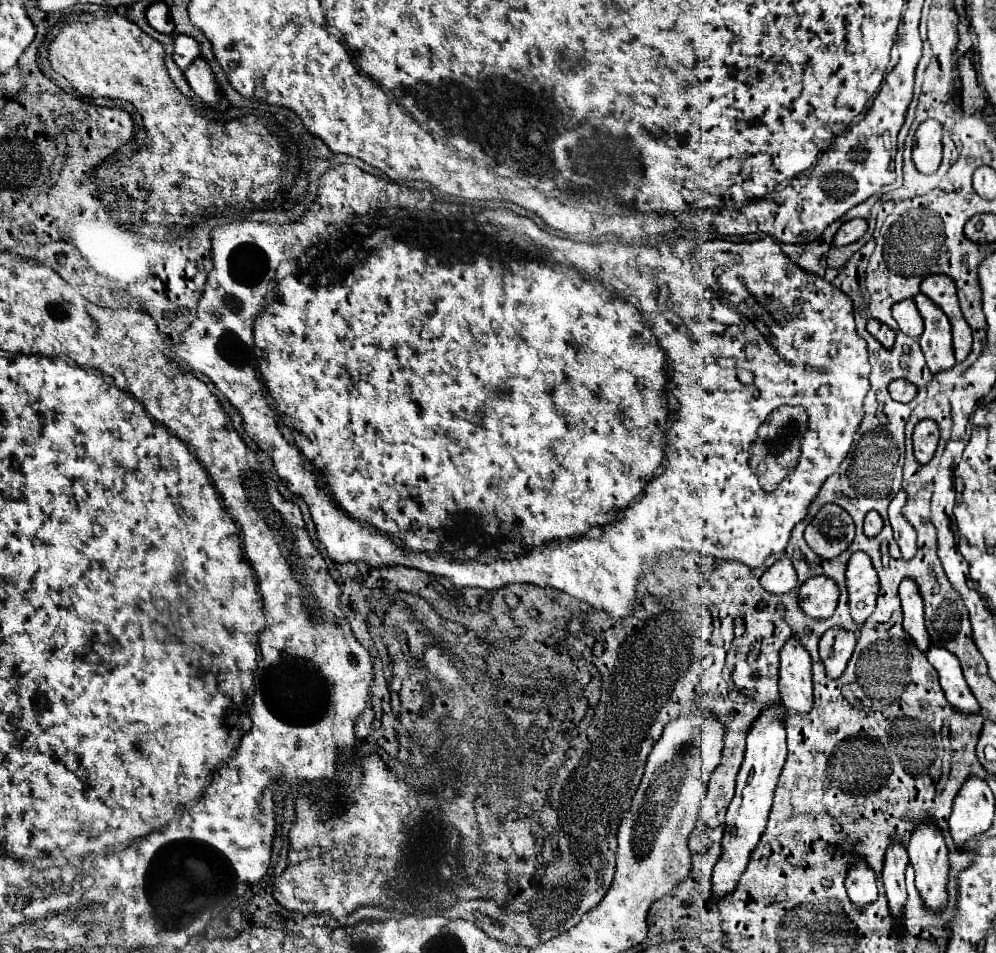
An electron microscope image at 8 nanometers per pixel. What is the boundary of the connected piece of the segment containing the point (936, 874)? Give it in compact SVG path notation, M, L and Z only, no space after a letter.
M923 822L921 826L915 826L915 832L909 838L907 844L911 866L915 868L915 884L921 892L921 898L925 906L931 912L939 912L947 904L947 872L949 872L949 860L947 860L947 846L941 830L933 822Z

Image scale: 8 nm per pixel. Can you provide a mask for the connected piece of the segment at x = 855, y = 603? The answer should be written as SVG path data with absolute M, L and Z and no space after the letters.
M865 552L851 554L847 564L847 590L851 616L861 626L875 610L875 600L879 594L879 578L875 574L869 554Z

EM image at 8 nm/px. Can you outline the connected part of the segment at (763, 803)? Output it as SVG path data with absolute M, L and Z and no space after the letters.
M783 704L769 706L753 722L753 726L747 734L745 760L743 760L739 776L737 776L737 792L735 792L735 798L733 798L733 802L727 810L727 818L725 818L727 828L725 828L725 836L723 836L723 856L715 864L715 870L713 870L713 896L715 898L723 898L735 890L737 880L745 872L745 866L749 862L753 848L757 846L761 834L765 832L767 816L769 816L771 802L773 802L773 790L775 790L777 778L779 778L781 768L787 758L783 718L785 718Z

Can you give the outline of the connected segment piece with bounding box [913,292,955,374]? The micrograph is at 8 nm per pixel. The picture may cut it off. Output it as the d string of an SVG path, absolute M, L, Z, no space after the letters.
M919 292L913 300L925 322L925 330L919 338L919 344L925 354L927 366L931 368L933 374L941 370L949 370L955 364L949 318L943 314L943 310L939 310L939 306L929 302L925 294Z

